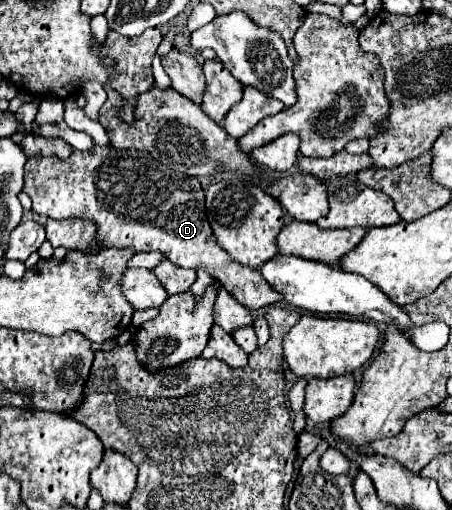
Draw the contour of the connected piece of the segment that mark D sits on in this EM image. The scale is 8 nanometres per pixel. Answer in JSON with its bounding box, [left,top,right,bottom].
[23,146,279,310]

